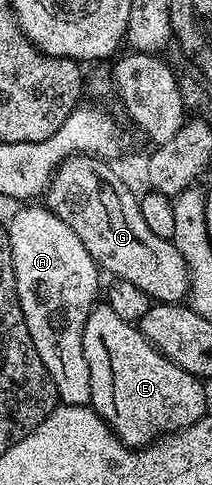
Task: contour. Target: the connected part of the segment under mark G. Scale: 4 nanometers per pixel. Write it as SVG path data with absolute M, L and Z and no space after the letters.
M73 155L63 160L54 173L49 187L44 191L44 206L48 207L50 211L54 211L67 225L71 225L71 230L75 233L75 237L79 237L79 241L83 241L83 249L87 249L87 253L91 253L91 257L97 262L98 268L100 268L106 276L112 277L113 279L122 279L123 281L131 281L131 285L143 289L143 293L147 293L153 303L182 302L189 293L189 270L187 269L187 263L183 261L183 253L179 253L179 249L175 249L172 239L155 237L155 233L151 233L150 227L143 222L143 213L141 212L141 204L138 196L136 194L133 196L132 193L129 192L128 185L117 176L117 171L113 167L115 166L112 162L97 158L94 155Z

